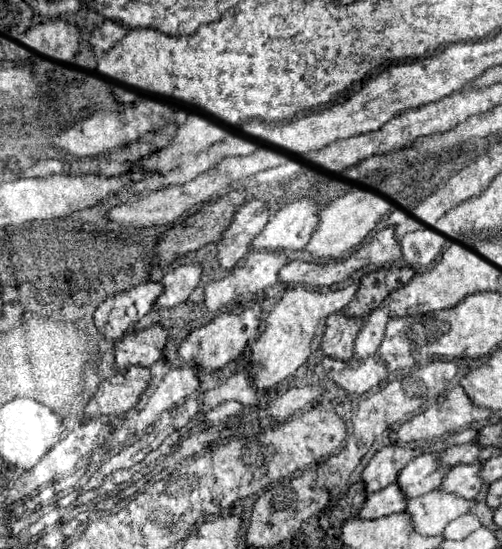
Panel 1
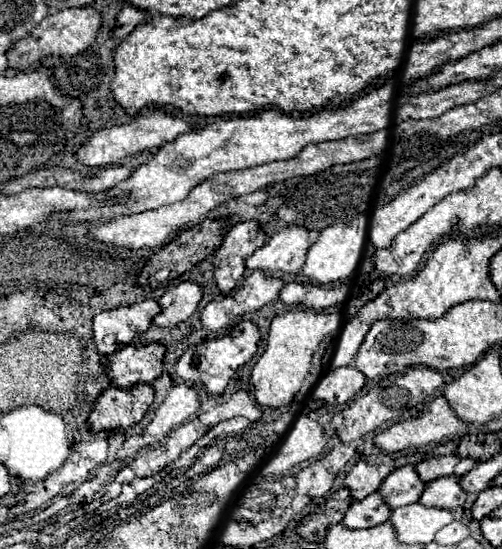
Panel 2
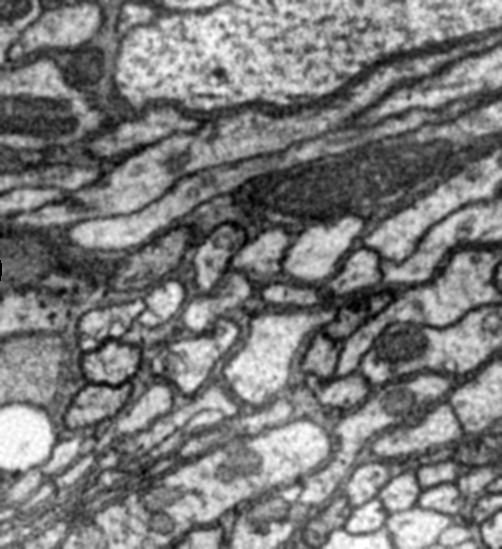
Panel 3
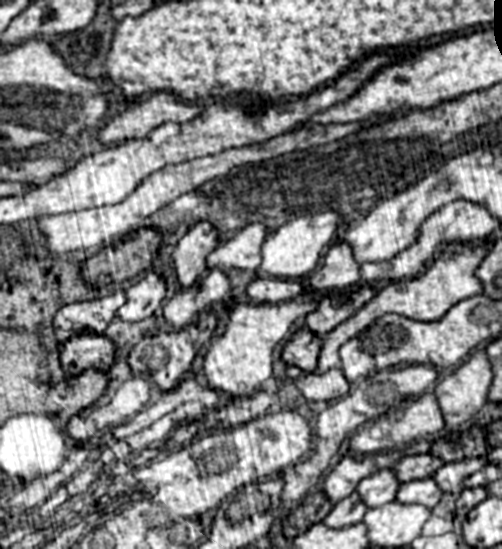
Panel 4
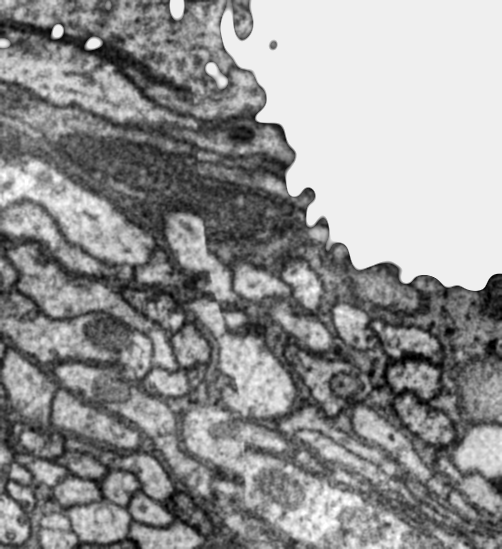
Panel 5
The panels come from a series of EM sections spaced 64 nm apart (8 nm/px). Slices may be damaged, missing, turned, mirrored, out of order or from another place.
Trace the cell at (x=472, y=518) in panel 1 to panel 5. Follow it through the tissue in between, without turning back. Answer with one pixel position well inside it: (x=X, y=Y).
(x=58, y=521)

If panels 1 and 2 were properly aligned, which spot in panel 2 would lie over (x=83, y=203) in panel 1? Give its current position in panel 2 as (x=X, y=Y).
(x=85, y=215)

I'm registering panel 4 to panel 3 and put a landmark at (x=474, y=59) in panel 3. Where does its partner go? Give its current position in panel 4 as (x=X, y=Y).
(x=461, y=50)

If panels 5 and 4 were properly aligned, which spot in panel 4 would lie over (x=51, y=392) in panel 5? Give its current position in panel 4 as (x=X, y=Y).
(x=436, y=398)

